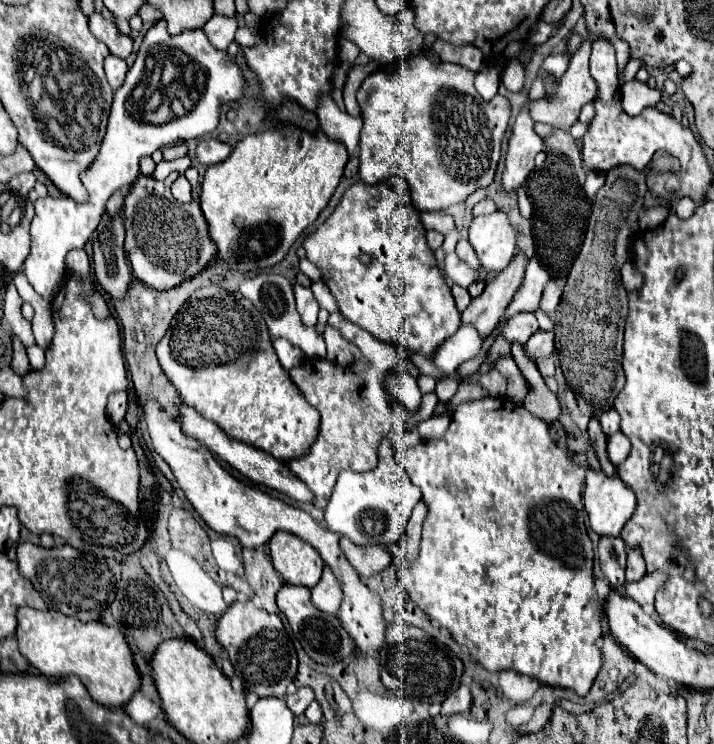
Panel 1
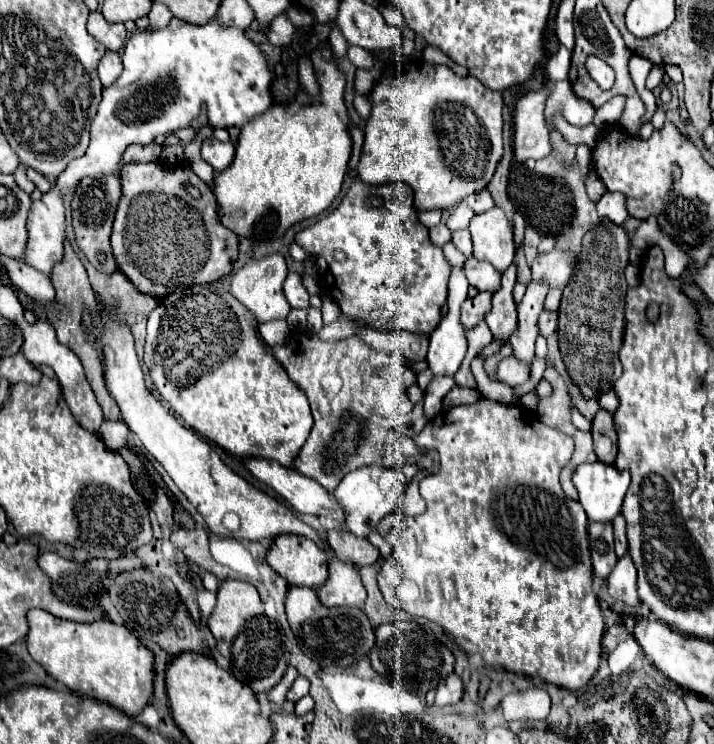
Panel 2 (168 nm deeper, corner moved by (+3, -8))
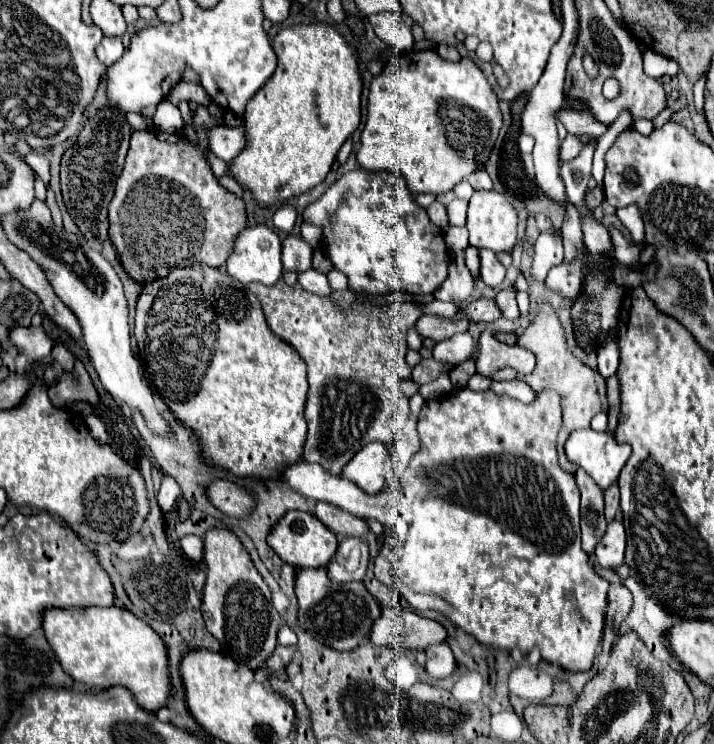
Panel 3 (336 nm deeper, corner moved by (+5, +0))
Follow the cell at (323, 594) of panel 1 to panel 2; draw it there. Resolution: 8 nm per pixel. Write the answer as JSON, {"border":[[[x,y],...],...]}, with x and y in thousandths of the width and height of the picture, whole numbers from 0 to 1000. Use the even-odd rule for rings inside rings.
{"border":[[[473,750],[462,753],[462,774],[445,790],[445,801],[457,815],[510,815],[513,790],[504,780],[501,763]]]}

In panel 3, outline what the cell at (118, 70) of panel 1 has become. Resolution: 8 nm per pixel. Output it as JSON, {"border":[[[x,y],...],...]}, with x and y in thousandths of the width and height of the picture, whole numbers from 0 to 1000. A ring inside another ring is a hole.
{"border":[[[146,51],[140,56],[140,62],[134,65],[134,75],[140,78],[140,83],[146,89],[157,89],[168,81],[168,75],[174,73],[174,62],[171,62],[171,54],[168,51]]]}

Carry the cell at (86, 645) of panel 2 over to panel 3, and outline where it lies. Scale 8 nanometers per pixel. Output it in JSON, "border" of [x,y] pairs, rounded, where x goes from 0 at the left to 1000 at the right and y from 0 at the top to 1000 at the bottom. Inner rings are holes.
{"border":[[[64,817],[59,823],[59,849],[78,876],[84,895],[126,925],[174,922],[188,933],[190,946],[204,957],[218,957],[235,944],[235,884],[224,855],[176,817]]]}

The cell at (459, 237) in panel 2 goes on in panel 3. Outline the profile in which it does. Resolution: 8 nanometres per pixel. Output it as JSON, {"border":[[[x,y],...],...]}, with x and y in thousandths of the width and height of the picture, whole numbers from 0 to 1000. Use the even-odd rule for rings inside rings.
{"border":[[[636,266],[627,274],[627,293],[630,293],[633,304],[641,304],[641,306],[653,304],[653,277],[655,277],[655,272],[641,269],[641,266]]]}

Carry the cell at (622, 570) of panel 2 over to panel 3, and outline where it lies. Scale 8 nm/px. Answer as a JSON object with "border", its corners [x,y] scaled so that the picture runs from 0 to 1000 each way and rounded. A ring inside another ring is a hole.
{"border":[[[860,699],[857,704],[852,704],[852,712],[849,712],[846,723],[840,726],[840,731],[835,734],[832,747],[843,763],[863,766],[874,755],[874,737],[877,737],[874,707],[871,707],[871,702]]]}

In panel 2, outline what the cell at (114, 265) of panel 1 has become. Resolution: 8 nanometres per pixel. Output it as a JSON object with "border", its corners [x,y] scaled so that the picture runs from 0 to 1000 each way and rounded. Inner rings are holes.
{"border":[[[151,234],[151,237],[143,237],[140,242],[118,239],[118,245],[112,245],[104,261],[98,263],[101,304],[106,312],[109,333],[120,341],[126,355],[137,358],[137,363],[148,368],[154,368],[162,360],[157,333],[154,333],[154,312],[157,312],[157,296],[165,280],[165,269],[168,269],[168,237],[165,234]]]}

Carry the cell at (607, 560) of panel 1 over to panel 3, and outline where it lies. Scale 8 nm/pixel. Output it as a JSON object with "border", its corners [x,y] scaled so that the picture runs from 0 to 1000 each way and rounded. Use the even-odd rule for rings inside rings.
{"border":[[[807,634],[807,653],[815,667],[812,694],[815,694],[815,737],[824,747],[832,745],[835,731],[843,726],[849,715],[849,696],[846,696],[846,661],[835,656],[832,645],[824,642],[821,634]]]}

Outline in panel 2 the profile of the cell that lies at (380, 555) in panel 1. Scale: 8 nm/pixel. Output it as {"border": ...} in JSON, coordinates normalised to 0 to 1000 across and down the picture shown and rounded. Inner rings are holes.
{"border":[[[459,712],[457,726],[471,750],[490,753],[499,761],[513,761],[532,750],[532,742],[513,723],[490,720],[490,715],[485,715],[485,712],[473,712],[473,715]]]}

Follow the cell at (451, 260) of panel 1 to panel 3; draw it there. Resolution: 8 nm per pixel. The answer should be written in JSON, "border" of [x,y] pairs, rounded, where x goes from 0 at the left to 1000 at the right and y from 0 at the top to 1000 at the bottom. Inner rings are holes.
{"border":[[[672,336],[672,374],[683,384],[700,384],[706,376],[706,358],[697,352],[689,336]]]}

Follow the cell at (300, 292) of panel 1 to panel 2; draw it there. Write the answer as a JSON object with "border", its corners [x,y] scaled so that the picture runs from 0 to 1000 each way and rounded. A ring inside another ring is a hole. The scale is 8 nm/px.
{"border":[[[406,366],[401,371],[401,376],[398,376],[398,395],[401,395],[401,401],[403,401],[409,414],[423,414],[426,417],[434,409],[431,406],[434,395],[429,392],[429,387],[423,382],[423,371],[417,366]]]}

